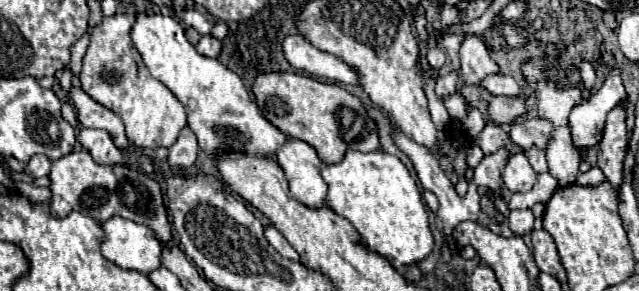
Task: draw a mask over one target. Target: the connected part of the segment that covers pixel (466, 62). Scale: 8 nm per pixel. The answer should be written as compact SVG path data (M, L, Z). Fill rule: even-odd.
M466 36L460 44L460 66L466 84L478 86L488 74L498 74L498 66L490 60L490 52L478 36Z

